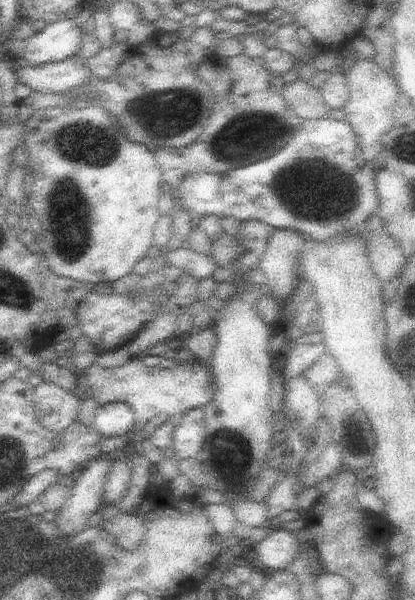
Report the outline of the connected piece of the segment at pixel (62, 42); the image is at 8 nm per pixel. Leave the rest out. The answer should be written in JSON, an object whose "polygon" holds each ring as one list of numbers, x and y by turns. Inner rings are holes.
{"polygon":[[70,18,52,22,26,41,26,47,20,53,20,56,24,57,25,62,29,62,29,64,52,63,74,57,79,54,81,38,83,38,83,30,80,26,81,24]]}

